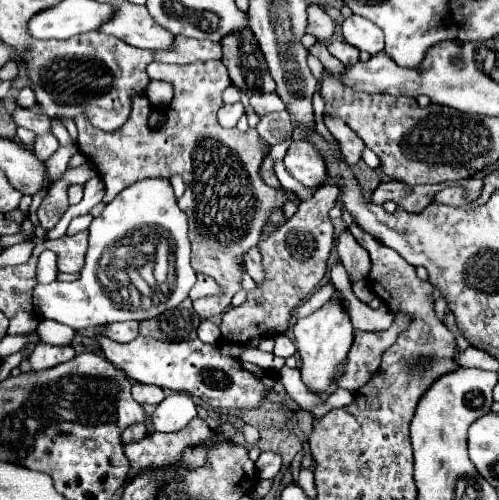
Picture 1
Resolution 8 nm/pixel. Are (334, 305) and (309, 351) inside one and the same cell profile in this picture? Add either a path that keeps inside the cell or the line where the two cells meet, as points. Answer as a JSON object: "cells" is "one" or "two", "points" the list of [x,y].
{"cells":"one","points":[[325,328]]}

